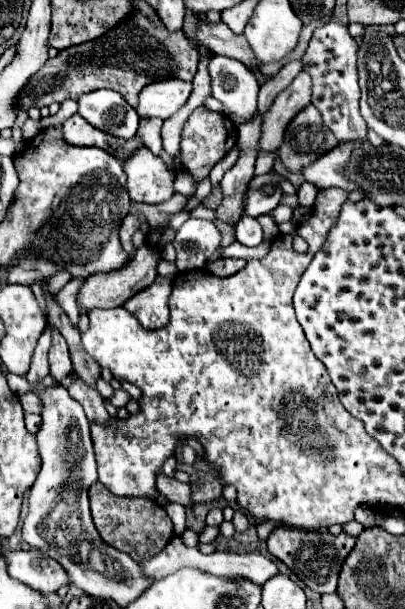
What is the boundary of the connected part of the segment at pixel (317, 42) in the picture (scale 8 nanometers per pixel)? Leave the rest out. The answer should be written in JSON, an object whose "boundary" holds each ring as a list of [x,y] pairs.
{"boundary":[[[332,18],[326,26],[318,28],[302,56],[302,70],[312,78],[312,104],[320,110],[324,124],[334,132],[338,142],[366,142],[366,122],[360,116],[358,100],[358,72],[356,72],[356,52],[358,44],[348,34],[348,28]]]}

